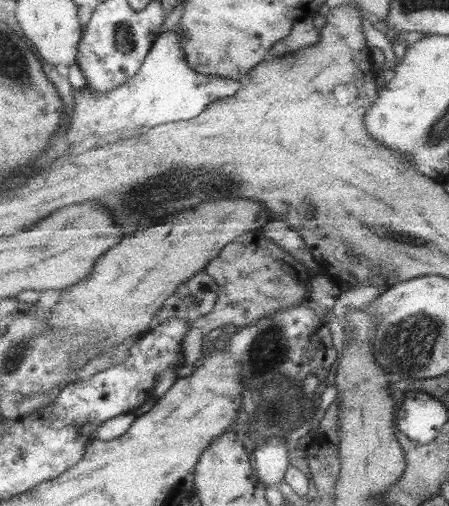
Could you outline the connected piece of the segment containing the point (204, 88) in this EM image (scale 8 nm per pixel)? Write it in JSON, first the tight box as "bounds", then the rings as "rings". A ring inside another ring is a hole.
{"bounds":[70,28,242,144],"rings":[[[177,28],[160,34],[138,74],[110,92],[97,92],[89,86],[75,89],[76,108],[71,120],[70,142],[80,144],[86,136],[90,135],[110,136],[108,140],[112,140],[118,132],[128,132],[132,128],[155,127],[161,124],[192,120],[202,114],[211,102],[234,96],[241,89],[242,84],[238,80],[218,76],[208,77],[196,72],[196,69],[188,64],[182,39]]]}

